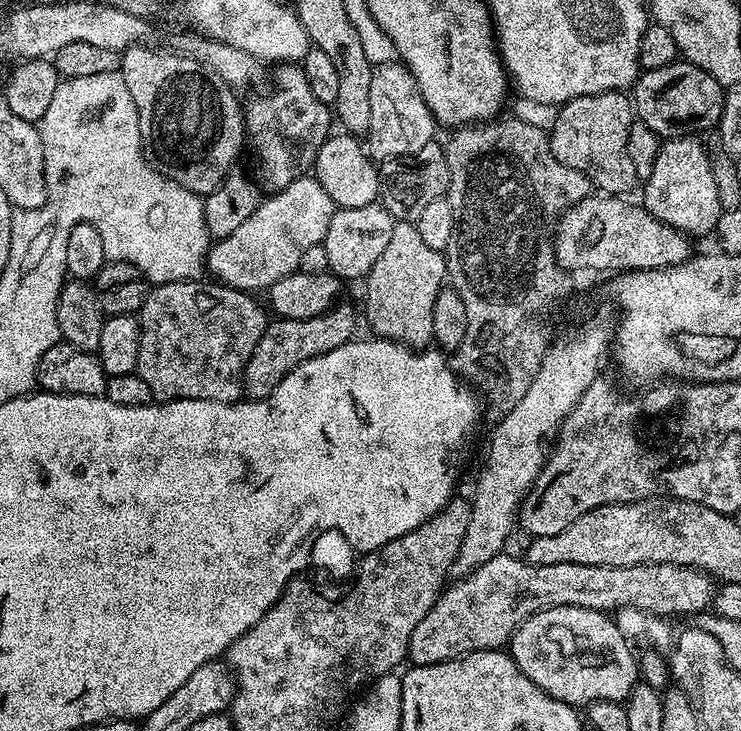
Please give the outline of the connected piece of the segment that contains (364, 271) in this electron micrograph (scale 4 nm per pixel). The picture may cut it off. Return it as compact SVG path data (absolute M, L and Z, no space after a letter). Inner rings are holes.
M379 202L370 206L337 208L334 218L330 218L330 226L326 229L326 238L323 242L328 271L334 276L339 276L344 282L363 281L370 274L374 262L378 262L378 257L386 251L396 223L397 221L392 219L384 205Z

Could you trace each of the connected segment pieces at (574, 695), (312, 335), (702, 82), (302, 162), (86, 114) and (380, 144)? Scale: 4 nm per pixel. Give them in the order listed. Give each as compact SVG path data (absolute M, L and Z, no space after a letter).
M558 606L534 613L513 634L510 641L510 655L534 686L538 686L550 698L561 700L563 704L587 706L596 700L623 702L638 683L638 656L632 653L633 645L628 637L618 630L615 619L607 612L579 608L578 606Z
M337 302L330 311L309 320L273 319L265 328L262 338L258 338L258 346L254 346L250 362L246 362L244 396L250 400L261 400L274 394L282 378L286 378L286 374L294 371L299 364L320 356L323 352L338 350L338 346L353 339L357 335L356 312L344 303Z
M677 62L658 70L641 71L634 85L634 112L639 123L650 126L661 138L671 138L678 130L700 134L703 128L715 129L724 113L725 85L698 66Z
M280 62L270 80L276 83L273 96L256 96L243 105L246 144L252 147L252 160L256 163L254 179L265 193L280 192L290 182L305 175L315 165L322 142L330 135L328 127L334 124L329 105L318 102L306 82L303 67L296 62Z
M119 72L61 79L38 127L44 151L46 190L52 188L52 200L60 204L60 224L64 228L92 224L102 234L105 257L138 266L149 285L191 280L201 275L200 268L202 272L210 247L203 199L178 186L178 182L164 179L149 164L140 137L138 110L134 110L134 98L130 98L130 90L126 90L126 82Z
M403 63L373 67L370 78L370 126L366 133L366 151L373 161L383 162L414 154L414 150L422 150L422 146L433 143L435 136L432 135L436 131L438 125L430 106L426 106L426 98L422 98L418 82L414 82Z

